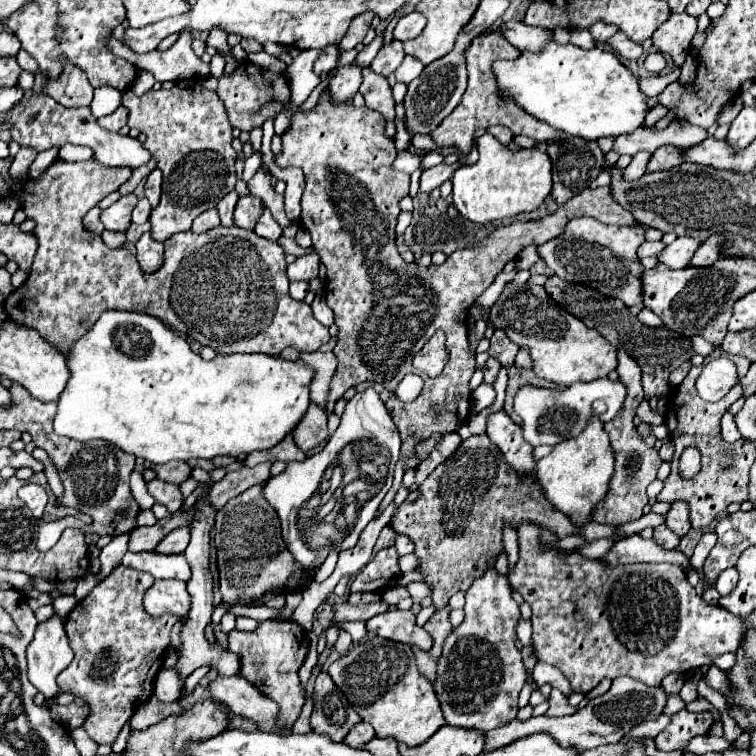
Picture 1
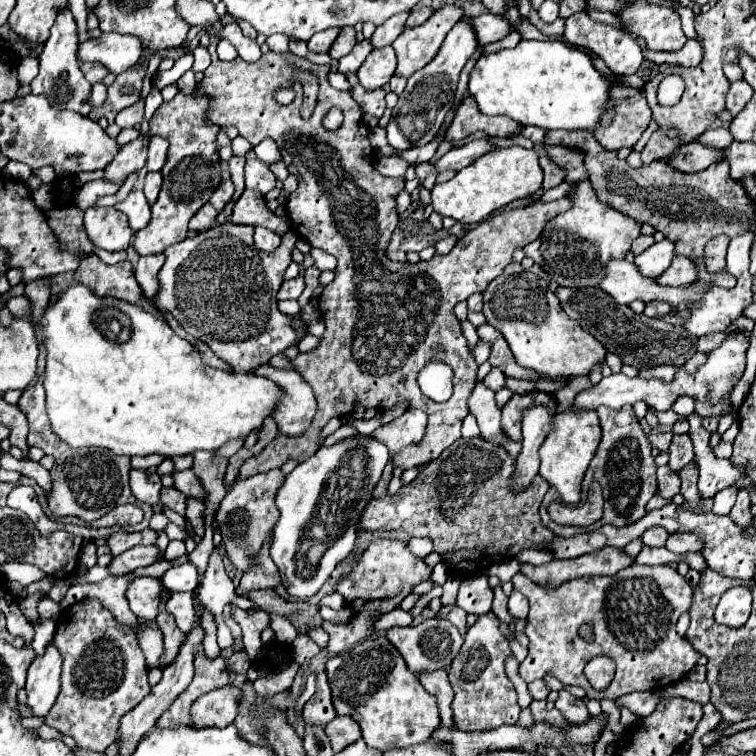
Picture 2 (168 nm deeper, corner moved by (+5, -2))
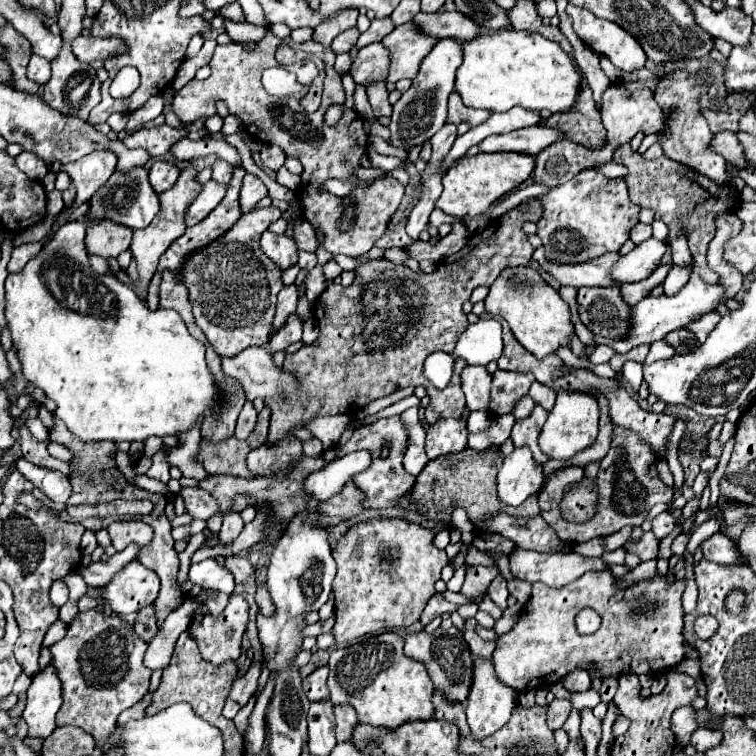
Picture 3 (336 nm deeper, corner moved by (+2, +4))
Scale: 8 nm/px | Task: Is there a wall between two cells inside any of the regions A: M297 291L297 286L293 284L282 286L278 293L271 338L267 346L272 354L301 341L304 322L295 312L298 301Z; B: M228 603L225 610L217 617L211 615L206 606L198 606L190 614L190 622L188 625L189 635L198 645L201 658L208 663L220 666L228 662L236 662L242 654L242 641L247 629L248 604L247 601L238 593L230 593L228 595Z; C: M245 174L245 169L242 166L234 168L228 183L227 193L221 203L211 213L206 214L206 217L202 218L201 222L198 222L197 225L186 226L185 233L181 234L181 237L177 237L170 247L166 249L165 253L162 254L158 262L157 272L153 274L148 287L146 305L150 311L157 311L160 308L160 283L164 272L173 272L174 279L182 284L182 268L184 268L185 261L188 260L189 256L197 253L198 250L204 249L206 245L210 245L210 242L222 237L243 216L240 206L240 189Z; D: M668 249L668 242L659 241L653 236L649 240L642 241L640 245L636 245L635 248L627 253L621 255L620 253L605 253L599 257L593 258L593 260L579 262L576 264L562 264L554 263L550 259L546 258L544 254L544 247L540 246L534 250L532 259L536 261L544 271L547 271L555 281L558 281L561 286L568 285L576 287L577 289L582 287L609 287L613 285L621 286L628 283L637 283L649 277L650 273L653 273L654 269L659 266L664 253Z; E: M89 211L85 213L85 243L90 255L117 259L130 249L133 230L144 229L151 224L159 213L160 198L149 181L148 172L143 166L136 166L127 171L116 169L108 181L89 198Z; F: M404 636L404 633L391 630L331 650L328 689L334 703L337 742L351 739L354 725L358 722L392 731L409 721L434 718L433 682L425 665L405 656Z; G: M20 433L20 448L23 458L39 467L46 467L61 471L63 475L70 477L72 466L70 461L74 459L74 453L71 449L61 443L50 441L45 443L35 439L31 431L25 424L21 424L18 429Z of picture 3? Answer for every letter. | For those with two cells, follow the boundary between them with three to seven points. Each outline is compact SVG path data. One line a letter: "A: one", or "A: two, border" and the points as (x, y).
A: two, border (295, 314), (292, 313), (271, 337)
B: one
C: one
D: two, border (619, 255), (609, 271), (611, 278), (617, 284)
E: two, border (87, 225), (107, 218), (113, 222), (128, 226), (132, 230)
F: two, border (334, 705), (350, 704), (355, 711), (358, 721)
G: two, border (48, 443), (46, 449), (53, 456), (69, 462)

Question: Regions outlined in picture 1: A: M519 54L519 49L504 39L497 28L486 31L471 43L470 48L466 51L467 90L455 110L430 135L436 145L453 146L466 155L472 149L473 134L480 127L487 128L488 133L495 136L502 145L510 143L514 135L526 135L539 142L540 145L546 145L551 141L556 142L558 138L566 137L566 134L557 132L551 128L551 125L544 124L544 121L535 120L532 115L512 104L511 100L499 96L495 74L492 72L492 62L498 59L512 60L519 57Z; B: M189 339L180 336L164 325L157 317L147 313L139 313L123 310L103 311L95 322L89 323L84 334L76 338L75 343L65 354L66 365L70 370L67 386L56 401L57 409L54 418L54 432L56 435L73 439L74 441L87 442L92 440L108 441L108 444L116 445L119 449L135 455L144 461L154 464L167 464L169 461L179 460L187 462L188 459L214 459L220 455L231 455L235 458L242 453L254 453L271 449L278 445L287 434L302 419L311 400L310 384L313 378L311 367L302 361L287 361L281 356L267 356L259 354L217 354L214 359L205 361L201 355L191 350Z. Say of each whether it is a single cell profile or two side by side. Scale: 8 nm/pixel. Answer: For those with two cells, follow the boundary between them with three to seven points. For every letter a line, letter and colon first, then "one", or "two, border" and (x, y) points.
A: two, border (487, 128), (497, 123), (506, 126), (514, 134)
B: one

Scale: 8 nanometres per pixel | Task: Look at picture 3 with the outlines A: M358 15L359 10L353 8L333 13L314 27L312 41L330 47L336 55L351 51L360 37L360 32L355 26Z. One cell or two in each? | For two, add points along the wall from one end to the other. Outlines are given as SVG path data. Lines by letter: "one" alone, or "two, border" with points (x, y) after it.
A: two, border (354, 26), (343, 30), (330, 43), (330, 46)

